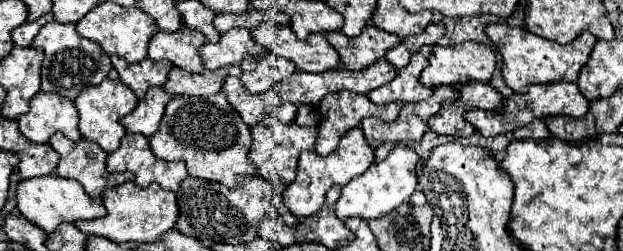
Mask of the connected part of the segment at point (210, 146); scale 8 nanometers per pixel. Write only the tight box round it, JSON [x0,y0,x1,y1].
[149,91,257,187]

